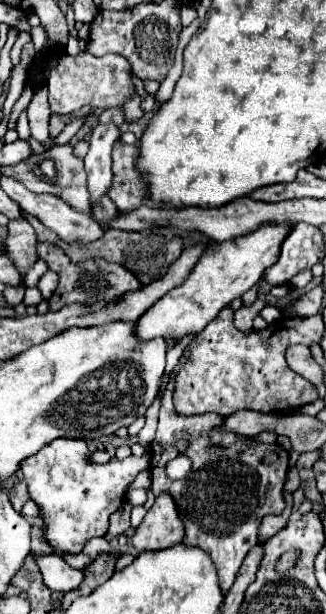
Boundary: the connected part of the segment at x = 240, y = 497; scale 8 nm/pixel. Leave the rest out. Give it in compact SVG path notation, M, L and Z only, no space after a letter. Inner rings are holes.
M187 358L179 360L161 400L157 436L151 444L151 492L155 496L163 492L171 494L185 526L183 544L199 546L211 554L211 560L219 570L219 586L223 594L227 594L235 582L243 558L257 544L261 518L267 514L281 514L285 508L281 492L289 470L289 454L279 444L249 446L247 438L221 432L219 426L225 420L223 416L179 416L173 405L174 378L185 362ZM175 440L191 442L185 452L185 456L191 460L191 472L183 480L171 480L165 472L167 462L179 456L177 448L173 446Z

